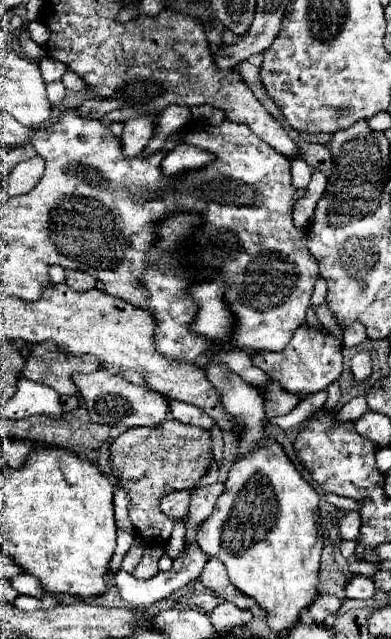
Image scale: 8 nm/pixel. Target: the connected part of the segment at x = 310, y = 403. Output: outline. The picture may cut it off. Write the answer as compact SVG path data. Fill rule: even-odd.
M319 391L309 397L303 397L301 403L291 413L269 419L269 425L277 425L281 429L291 429L291 427L299 425L301 421L305 421L309 415L313 415L317 409L321 409L325 401L327 401L327 391Z

